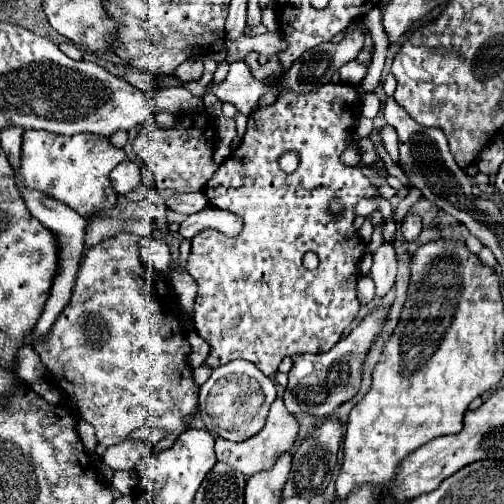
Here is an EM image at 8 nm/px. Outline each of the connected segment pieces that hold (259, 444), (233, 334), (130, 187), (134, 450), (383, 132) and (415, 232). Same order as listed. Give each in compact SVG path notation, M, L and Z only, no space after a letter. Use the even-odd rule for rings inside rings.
M278 396L278 398L274 400L272 408L270 408L270 414L268 414L268 418L266 418L264 428L262 428L256 436L252 436L252 438L248 438L248 440L244 440L244 442L238 442L238 444L236 444L236 442L228 442L228 440L224 440L224 438L218 438L218 440L216 440L216 456L218 456L218 462L224 462L224 464L228 464L230 468L236 468L236 472L242 472L246 478L250 478L250 476L256 474L256 472L262 472L262 470L272 468L272 464L278 460L280 454L290 452L292 446L294 446L296 434L298 434L298 422L296 422L294 416L284 408L282 398Z
M324 84L316 92L302 94L284 92L266 110L250 114L242 144L210 178L204 190L208 204L240 216L244 228L236 238L228 238L218 230L202 230L192 238L188 274L198 284L194 328L212 348L206 360L208 366L218 368L230 360L242 358L254 362L266 376L272 376L284 356L328 352L358 316L360 302L356 298L356 278L364 244L362 240L354 240L354 206L360 198L376 194L376 186L362 174L360 168L350 168L340 162L340 154L346 148L344 132L354 128L358 108L360 96L346 84ZM348 104L352 104L352 114L342 114ZM288 150L296 150L300 154L300 168L292 174L282 172L278 166L278 158ZM336 198L344 204L340 214L330 210L330 202ZM308 250L320 258L320 266L312 272L302 266L302 256Z
M122 162L118 164L112 172L110 172L110 180L112 180L112 188L118 194L128 194L134 192L140 184L142 184L142 176L140 176L140 168L132 162Z
M124 440L120 444L106 448L102 460L112 470L132 470L144 456L150 454L150 450L152 450L152 446L146 442Z
M382 126L380 130L378 130L378 134L380 134L380 138L382 138L382 144L384 144L384 148L386 148L386 152L390 154L390 158L394 162L398 162L399 160L399 151L398 151L398 136L396 130L392 128L392 126Z
M408 214L408 216L402 220L402 224L400 224L400 232L402 232L402 236L404 236L406 242L416 240L416 238L420 236L420 232L422 232L422 220L420 220L420 216Z

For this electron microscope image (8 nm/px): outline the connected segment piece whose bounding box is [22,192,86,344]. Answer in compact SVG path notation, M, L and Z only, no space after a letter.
M24 192L22 198L24 198L28 210L32 212L32 216L36 220L40 220L44 224L44 228L48 228L54 234L56 244L58 244L58 270L56 270L56 276L54 276L54 282L52 282L52 288L50 288L50 296L48 296L46 306L44 306L44 314L40 316L40 320L38 320L38 324L34 328L34 334L32 334L32 342L36 344L36 342L48 340L48 334L52 330L52 324L62 314L62 310L70 304L74 280L78 276L80 262L82 262L82 252L84 252L86 220L80 214L76 214L72 208L68 208L66 204L58 204L56 200L46 198L46 196L40 196L38 192Z

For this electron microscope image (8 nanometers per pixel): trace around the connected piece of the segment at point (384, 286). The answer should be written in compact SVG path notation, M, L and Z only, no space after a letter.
M382 242L374 252L374 264L370 276L376 282L376 296L386 296L396 280L396 252L394 244Z

